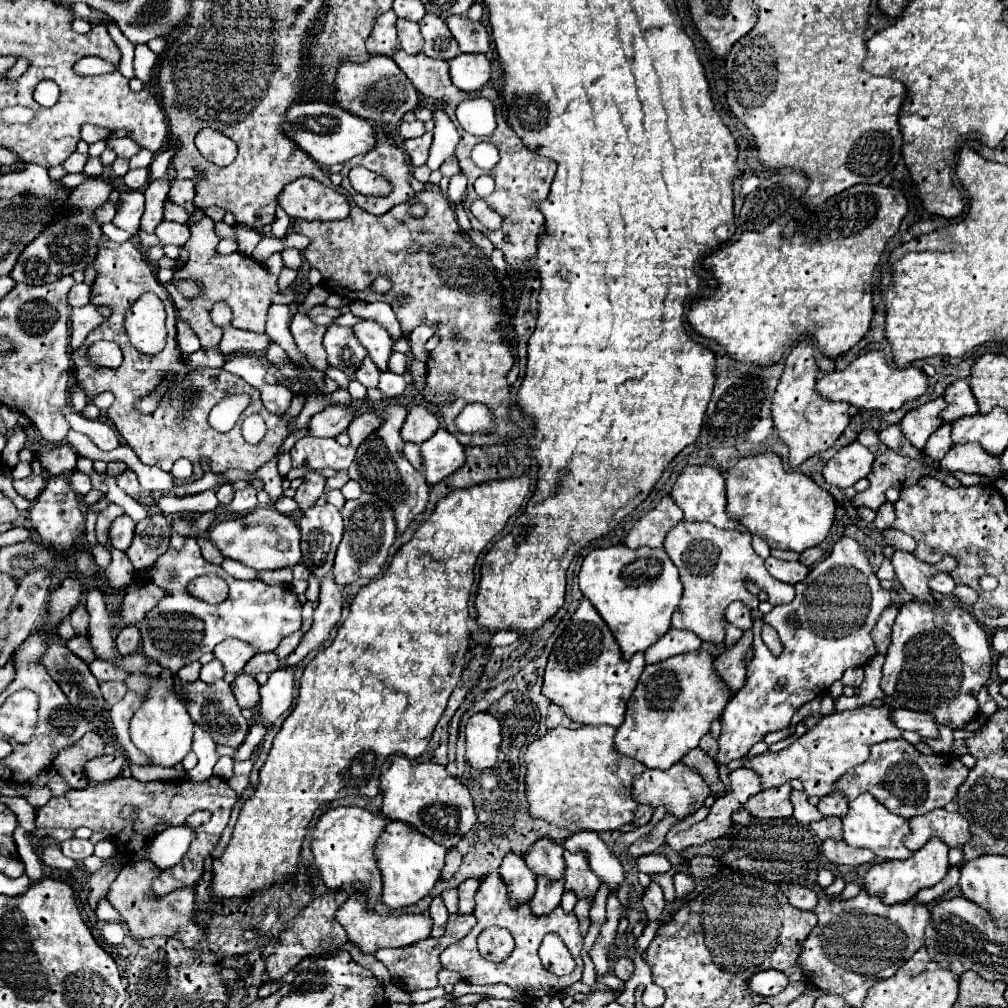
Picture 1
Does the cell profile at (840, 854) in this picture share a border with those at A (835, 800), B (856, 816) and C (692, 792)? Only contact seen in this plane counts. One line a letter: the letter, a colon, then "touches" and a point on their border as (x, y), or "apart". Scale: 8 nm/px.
A: apart
B: touches (861, 847)
C: apart

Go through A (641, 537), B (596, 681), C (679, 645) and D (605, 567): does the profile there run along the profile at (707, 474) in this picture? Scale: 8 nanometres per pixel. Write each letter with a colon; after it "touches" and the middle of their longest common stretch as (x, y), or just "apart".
A: touches (677, 505)
B: apart
C: apart
D: apart

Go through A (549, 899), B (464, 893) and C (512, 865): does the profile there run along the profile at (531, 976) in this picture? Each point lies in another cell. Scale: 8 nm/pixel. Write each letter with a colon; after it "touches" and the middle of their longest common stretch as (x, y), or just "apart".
A: touches (540, 914)
B: touches (474, 896)
C: touches (508, 891)

